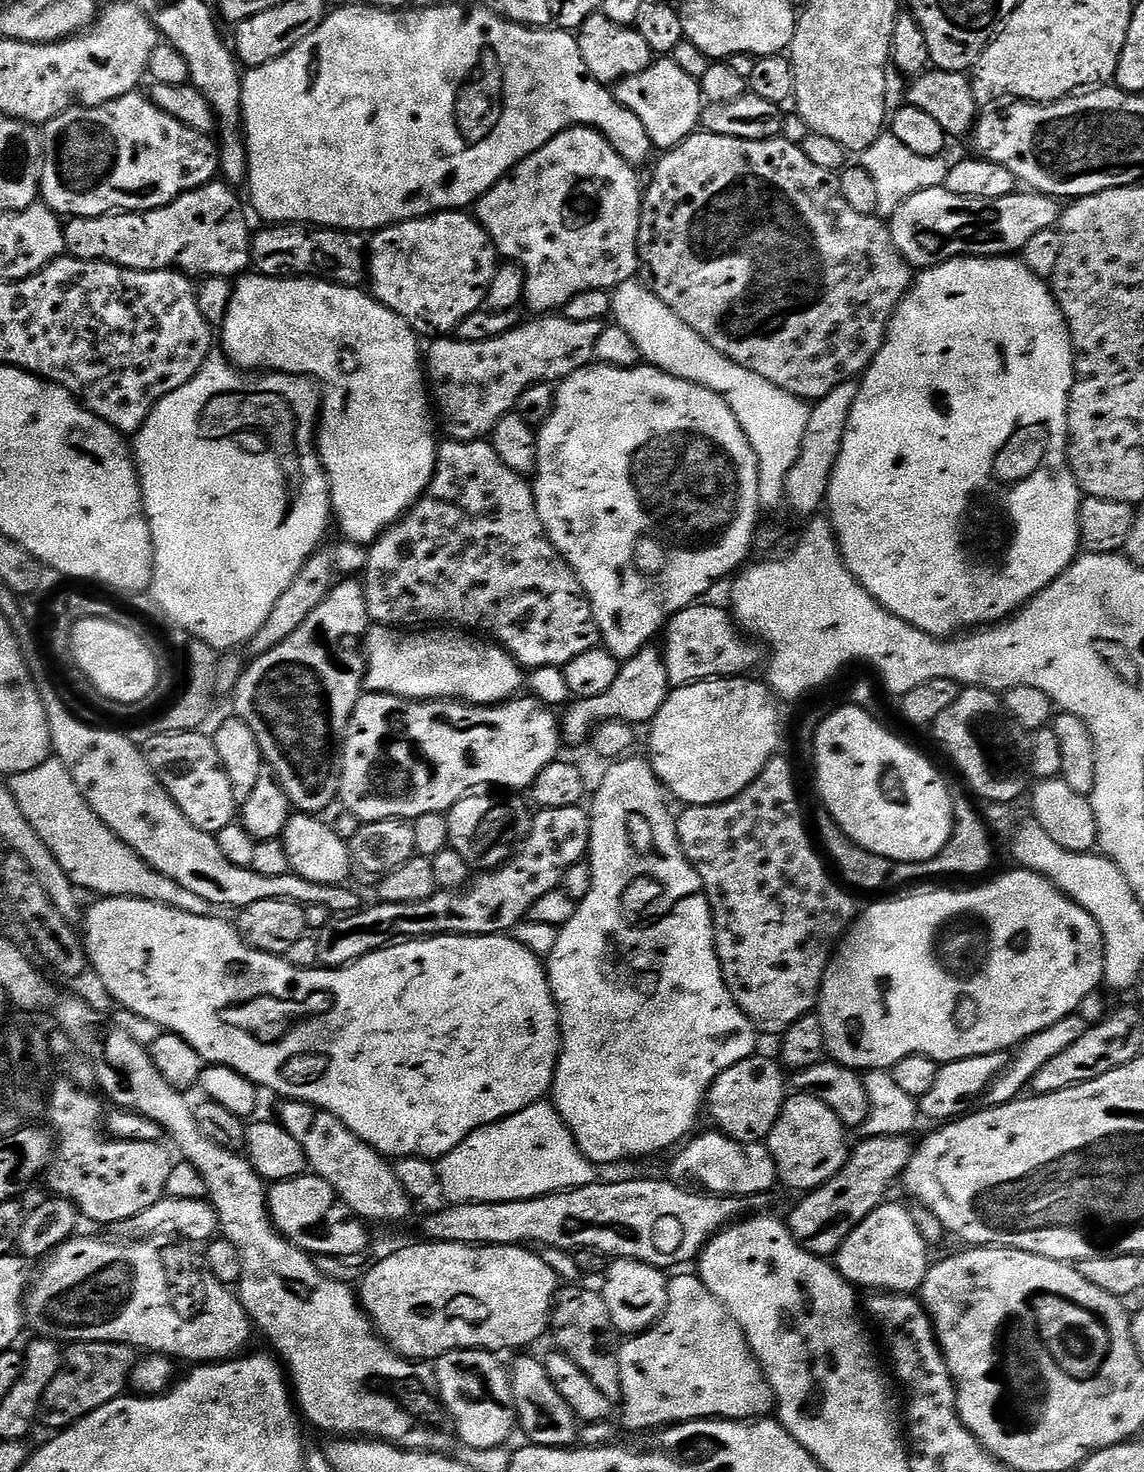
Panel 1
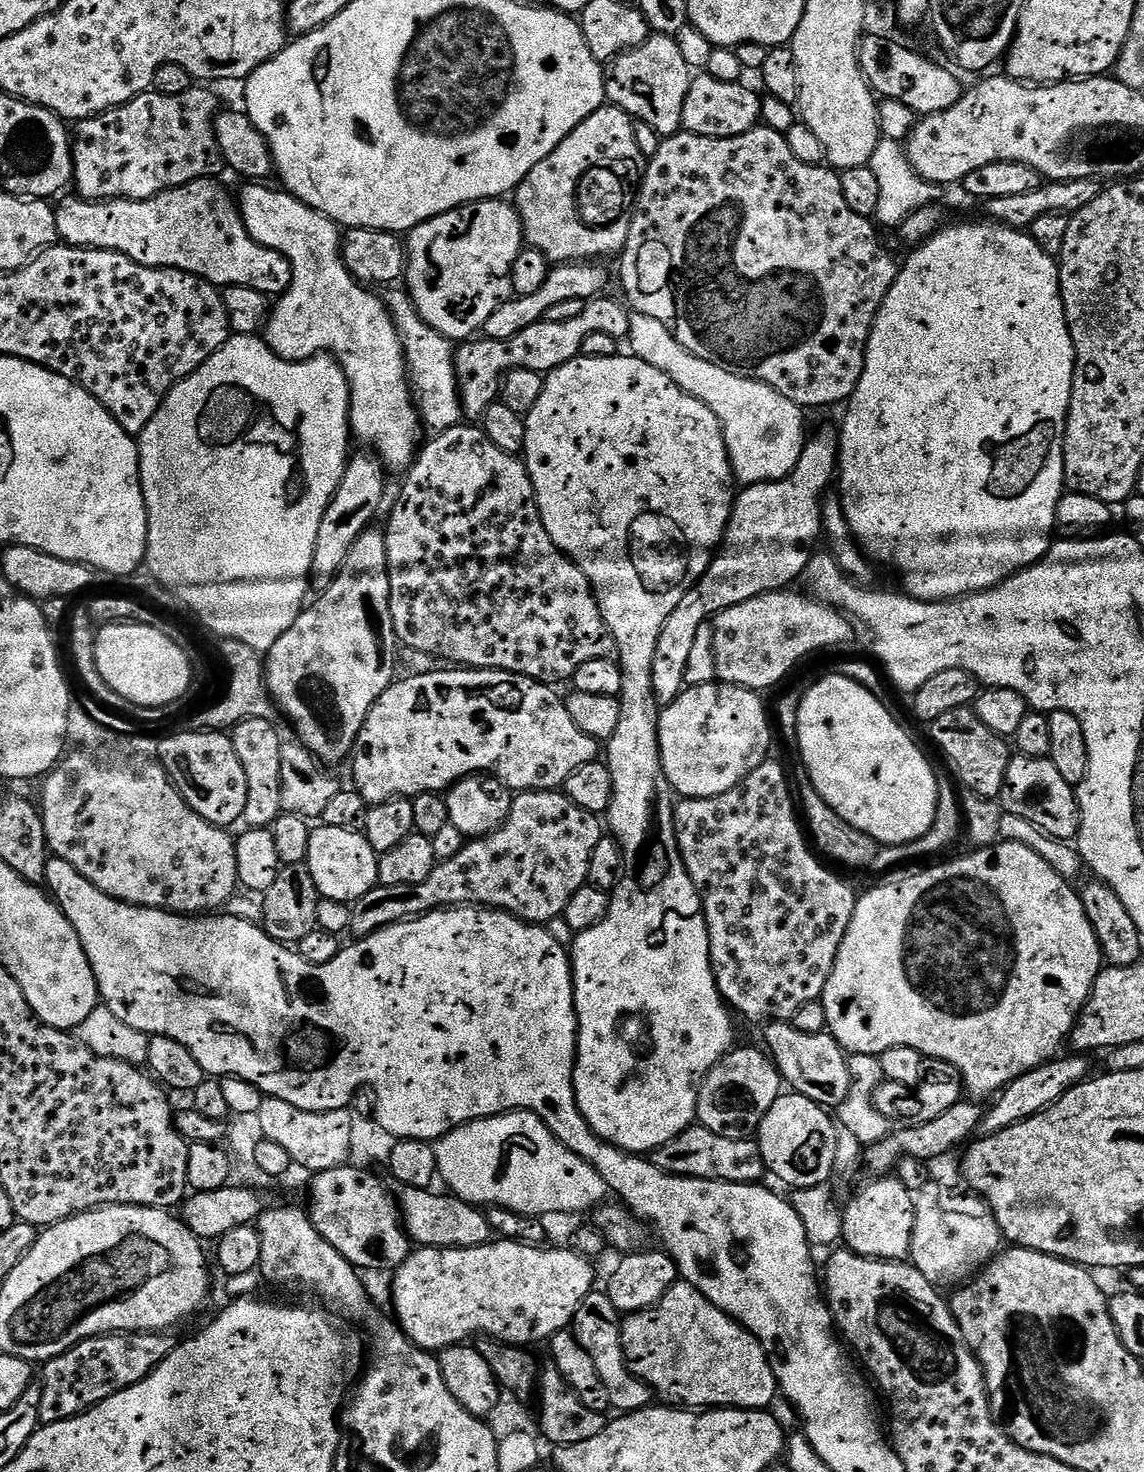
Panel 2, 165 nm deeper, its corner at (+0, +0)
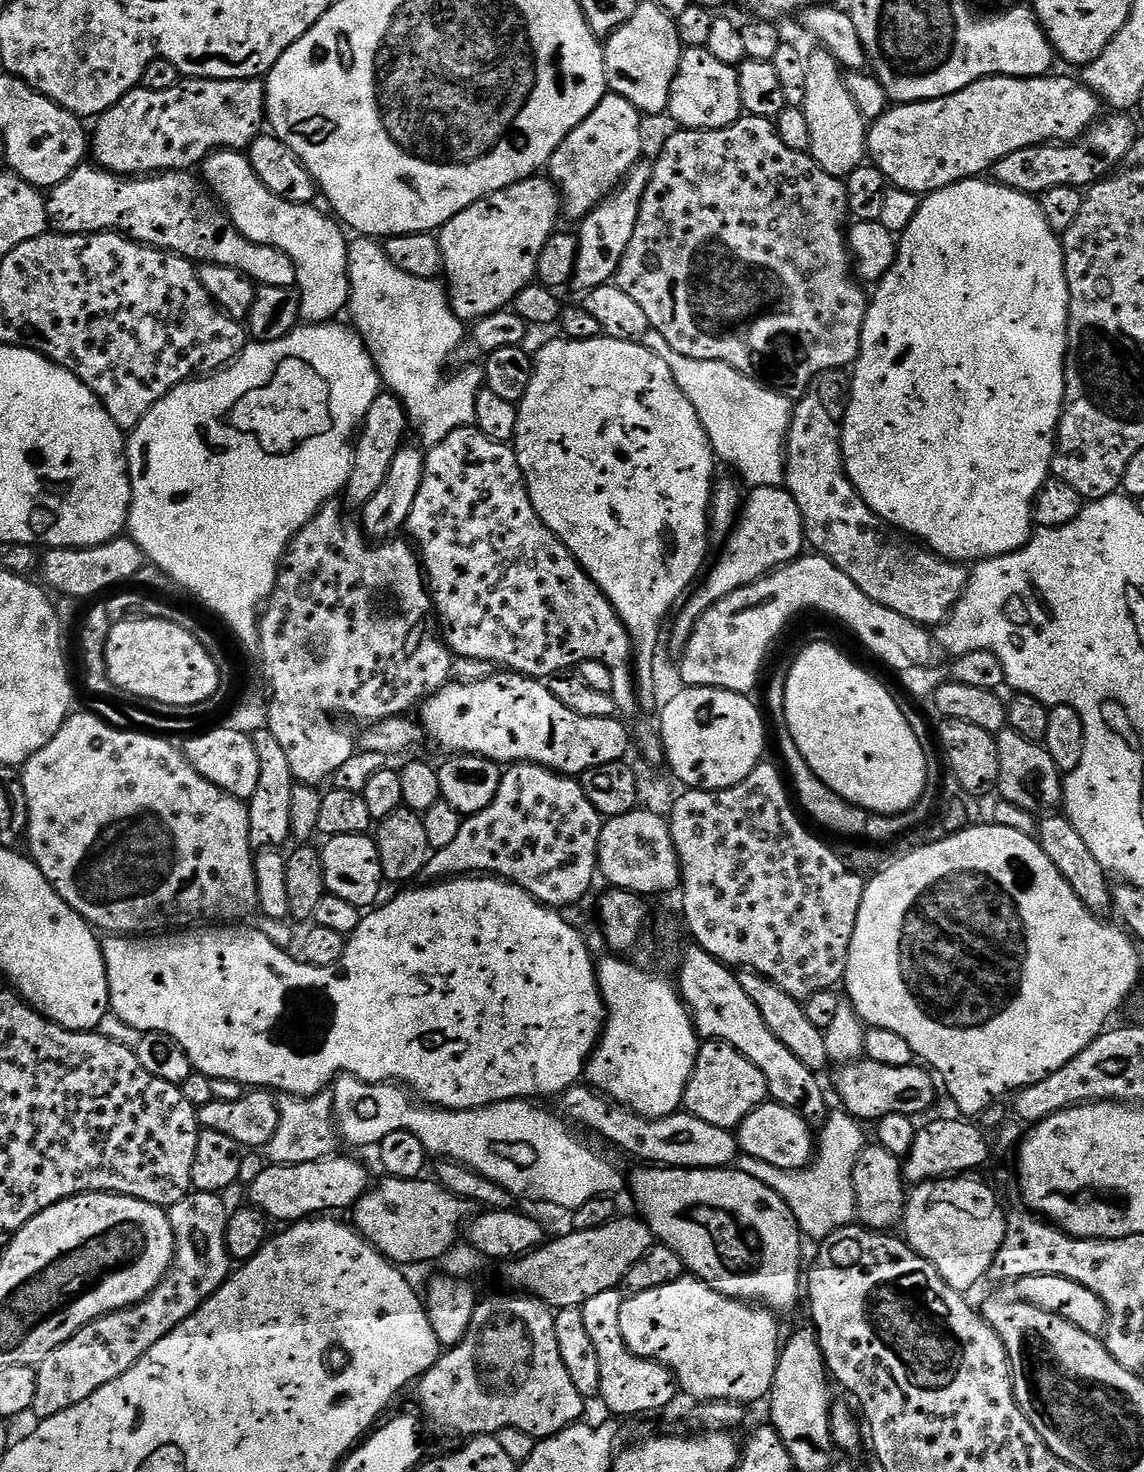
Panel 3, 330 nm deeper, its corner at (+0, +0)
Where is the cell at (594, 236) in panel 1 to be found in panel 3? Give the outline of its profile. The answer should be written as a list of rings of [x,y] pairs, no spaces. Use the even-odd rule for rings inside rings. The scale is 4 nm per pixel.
[[[605,94],[602,102],[598,102],[591,114],[560,143],[558,150],[554,150],[546,172],[552,183],[558,186],[565,217],[573,216],[573,221],[579,222],[589,216],[613,190],[620,187],[628,171],[641,163],[644,140],[640,137],[640,120],[642,114],[633,104],[626,102],[626,98]]]

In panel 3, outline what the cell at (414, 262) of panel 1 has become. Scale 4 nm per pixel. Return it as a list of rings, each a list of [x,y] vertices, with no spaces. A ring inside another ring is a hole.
[[[540,174],[490,194],[466,210],[454,214],[454,218],[450,218],[450,222],[446,222],[438,232],[444,263],[442,276],[446,281],[452,313],[465,322],[475,322],[507,309],[515,301],[516,295],[535,277],[538,254],[542,254],[542,246],[546,246],[553,232],[557,231],[556,219],[561,219],[561,216],[562,201],[557,185]]]

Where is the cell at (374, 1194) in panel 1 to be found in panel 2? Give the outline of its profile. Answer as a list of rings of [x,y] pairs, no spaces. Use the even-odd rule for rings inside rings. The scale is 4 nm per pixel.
[[[405,1184],[395,1185],[394,1199],[404,1230],[413,1245],[421,1248],[477,1248],[493,1239],[494,1231],[487,1215],[477,1205],[436,1191]]]

